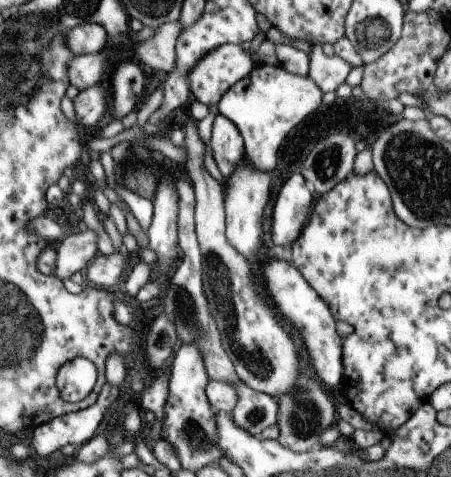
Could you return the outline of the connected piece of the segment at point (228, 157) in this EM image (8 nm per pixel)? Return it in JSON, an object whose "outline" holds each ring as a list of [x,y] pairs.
{"outline":[[[216,115],[210,126],[210,140],[207,150],[226,178],[233,172],[234,166],[243,159],[244,144],[237,127],[223,115]]]}

